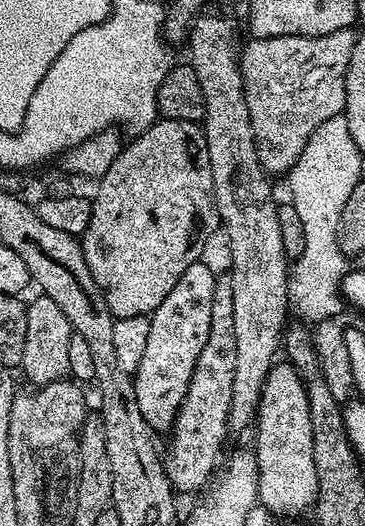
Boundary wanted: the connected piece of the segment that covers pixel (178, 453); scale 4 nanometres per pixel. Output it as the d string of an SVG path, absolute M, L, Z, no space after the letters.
M216 293L210 324L212 327L210 336L206 340L206 348L202 348L202 356L198 356L194 376L190 380L186 396L170 427L172 455L169 458L167 455L163 459L164 471L177 491L200 489L203 491L209 485L217 469L216 457L224 446L224 436L228 436L230 432L228 413L230 396L234 388L234 363L238 357L231 293Z

